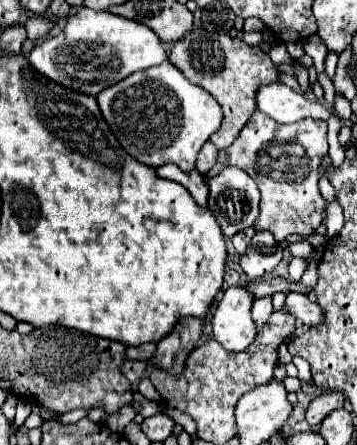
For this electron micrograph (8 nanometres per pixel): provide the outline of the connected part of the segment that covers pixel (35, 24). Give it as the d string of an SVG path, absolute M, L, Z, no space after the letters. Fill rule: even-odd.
M29 17L25 21L25 29L29 39L41 39L43 35L49 33L49 27L53 27L53 21L49 21L47 17Z

